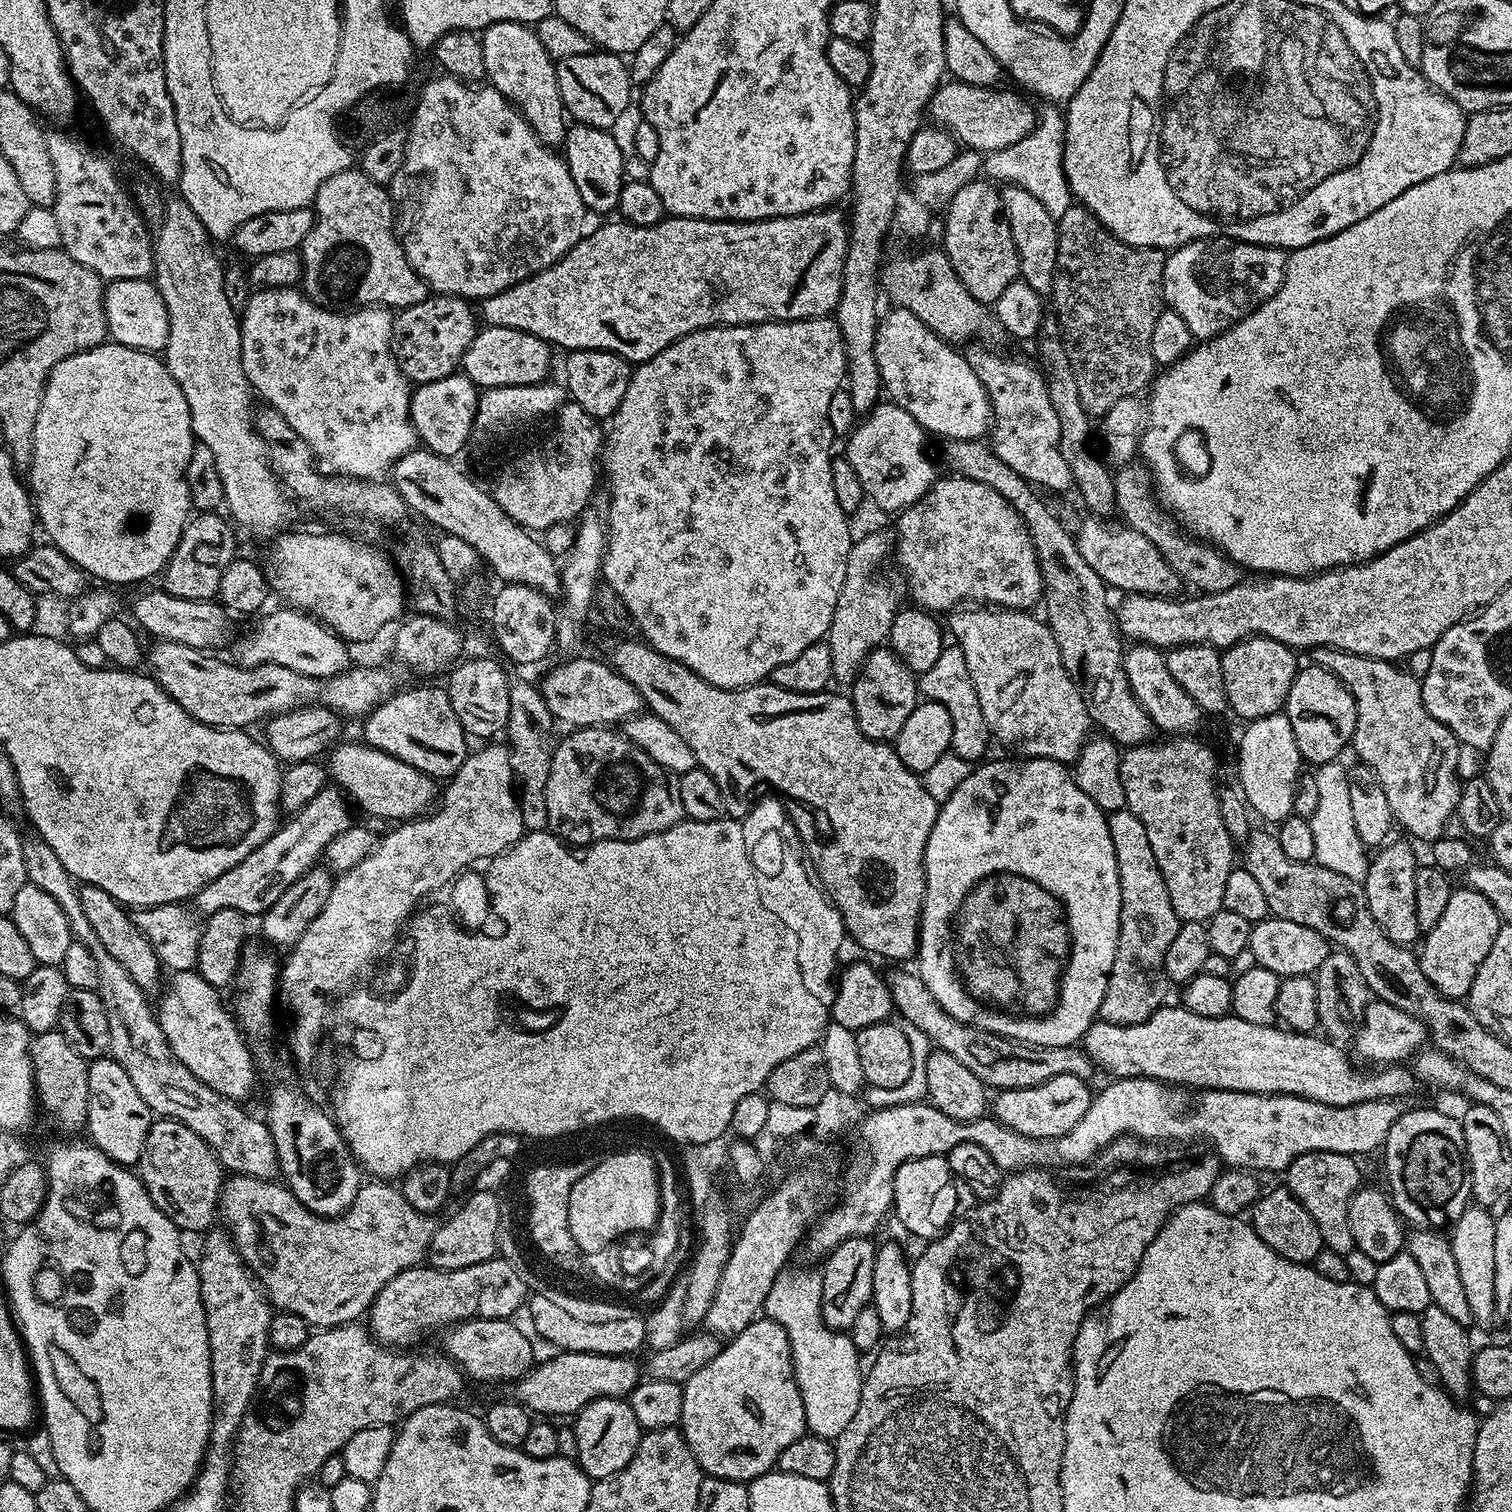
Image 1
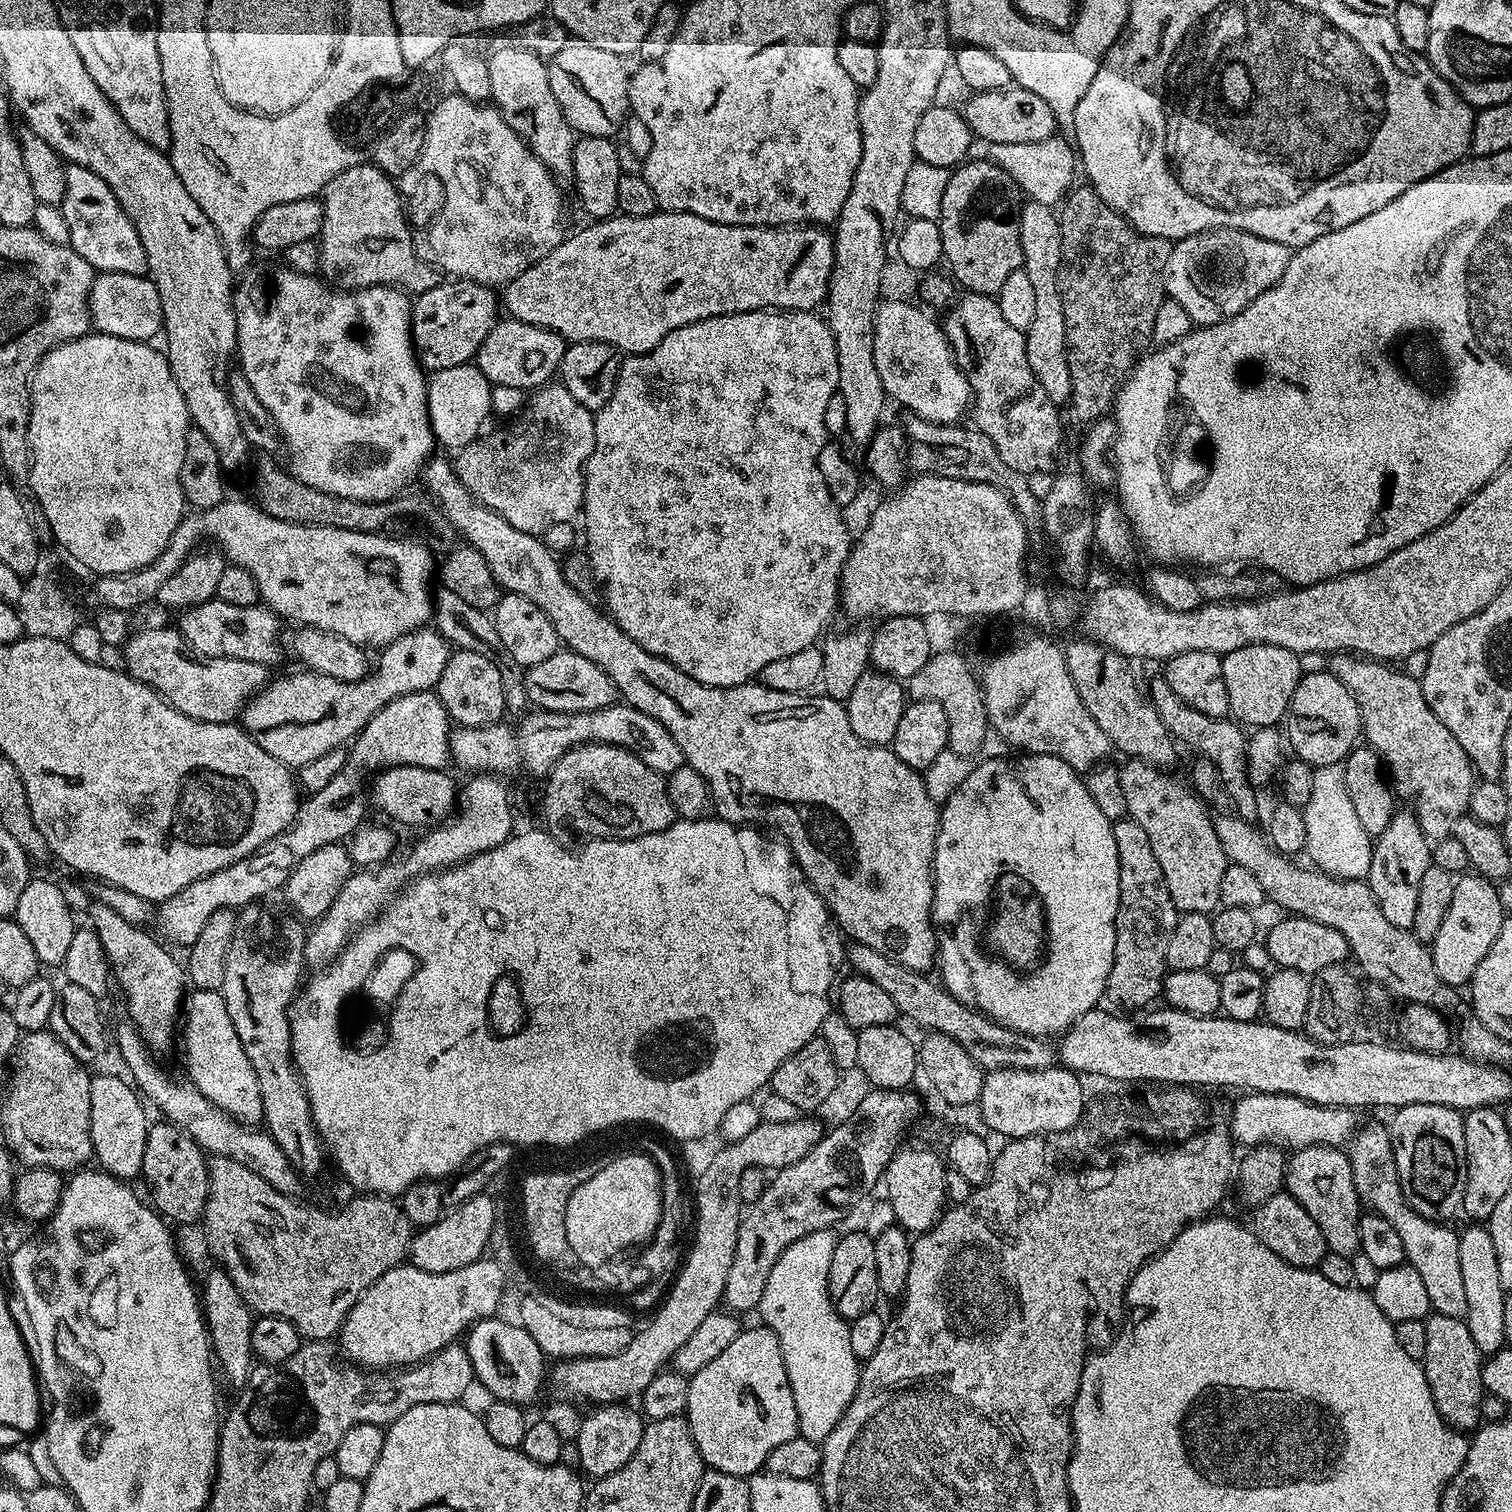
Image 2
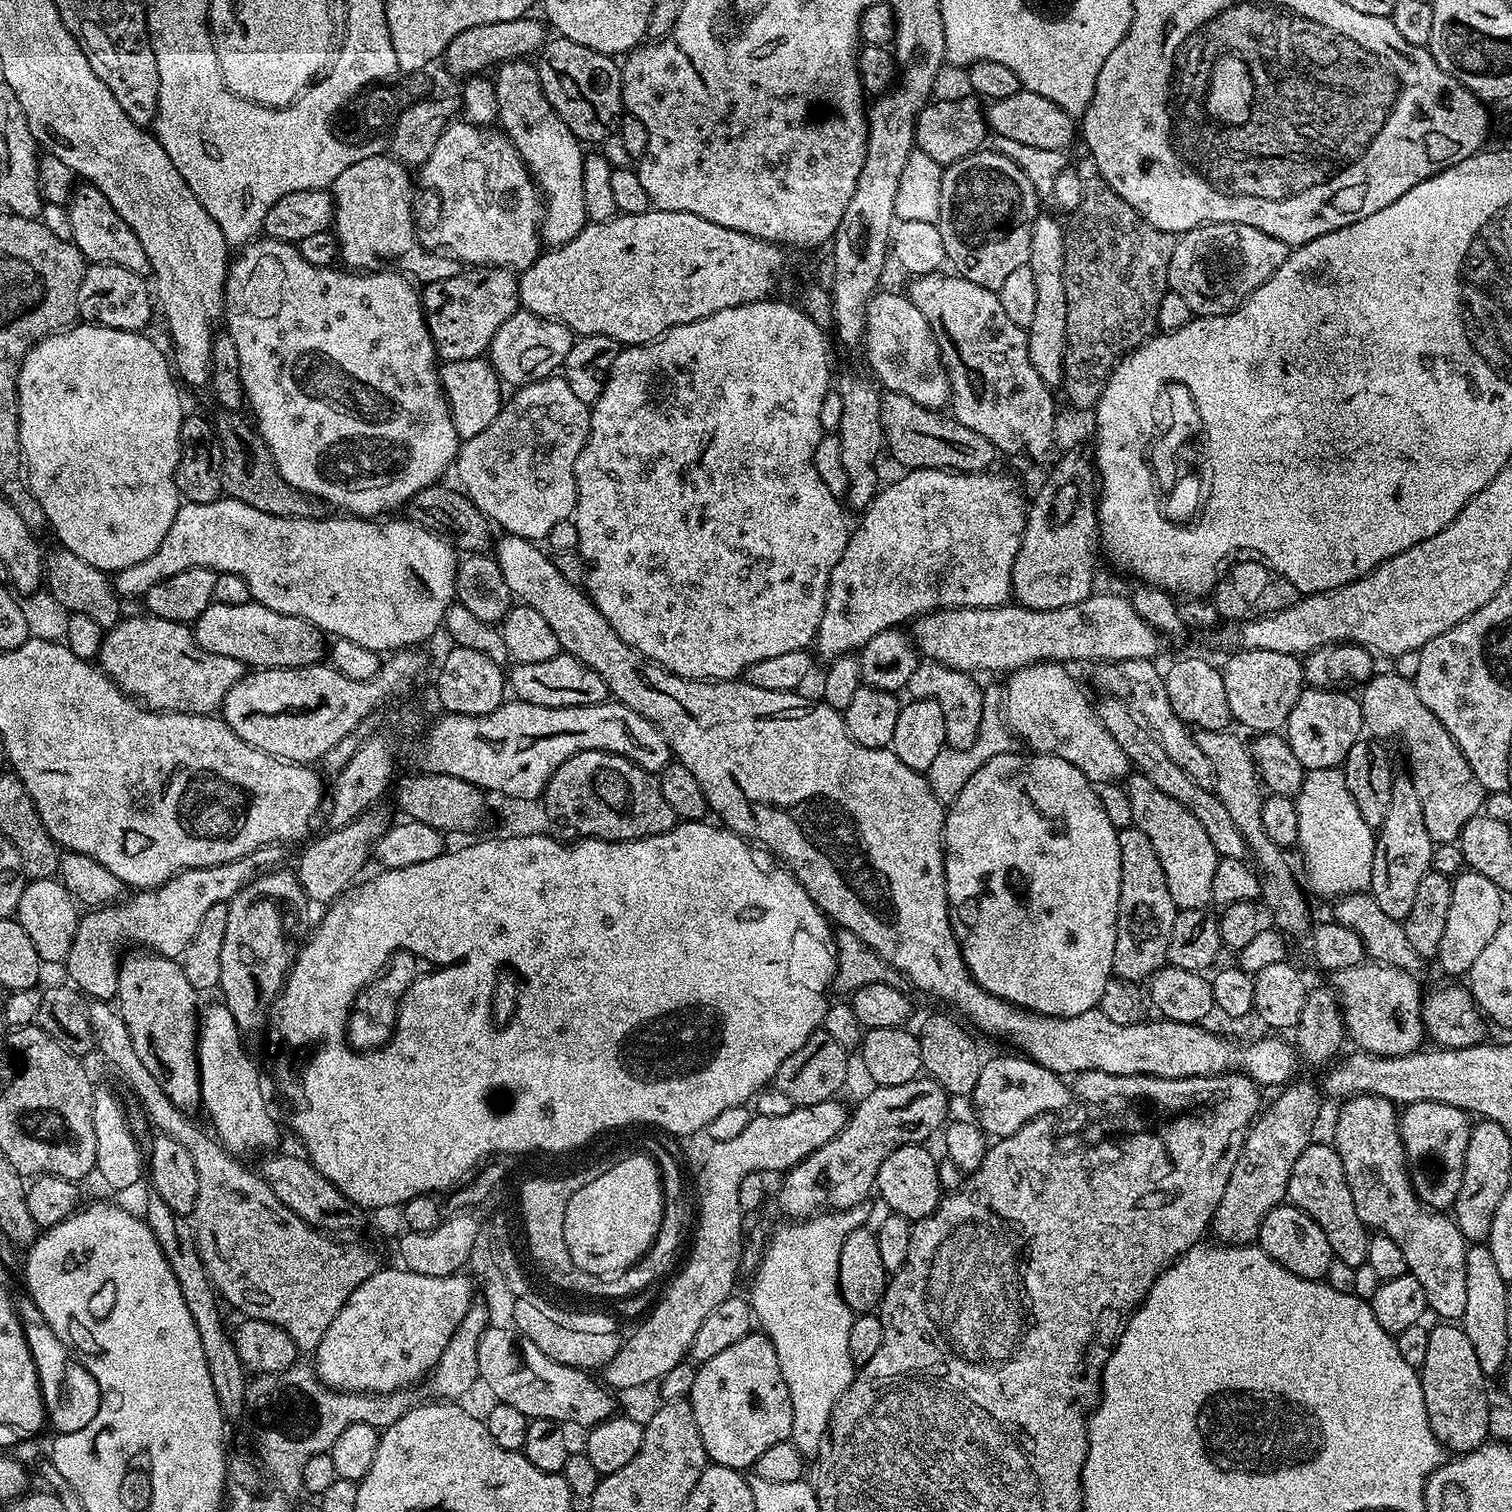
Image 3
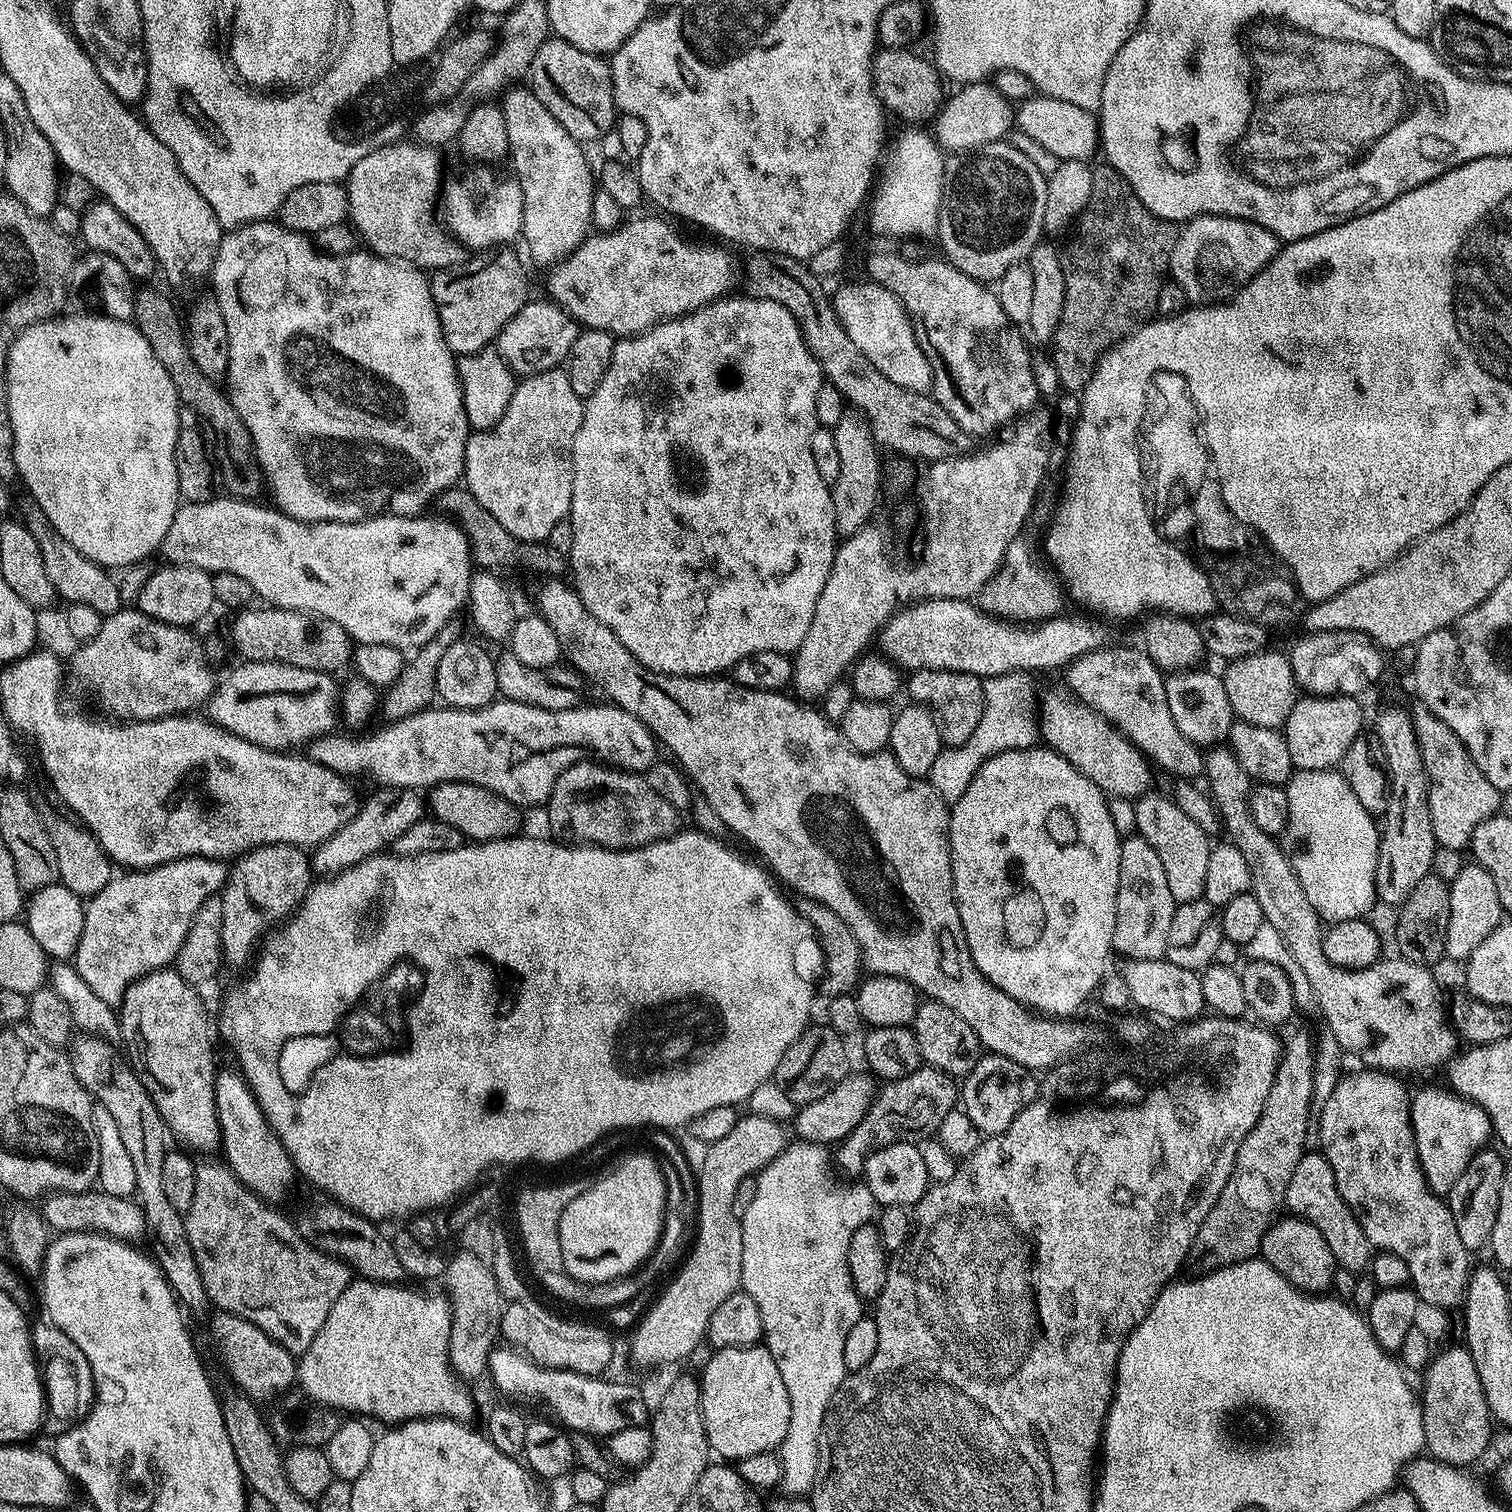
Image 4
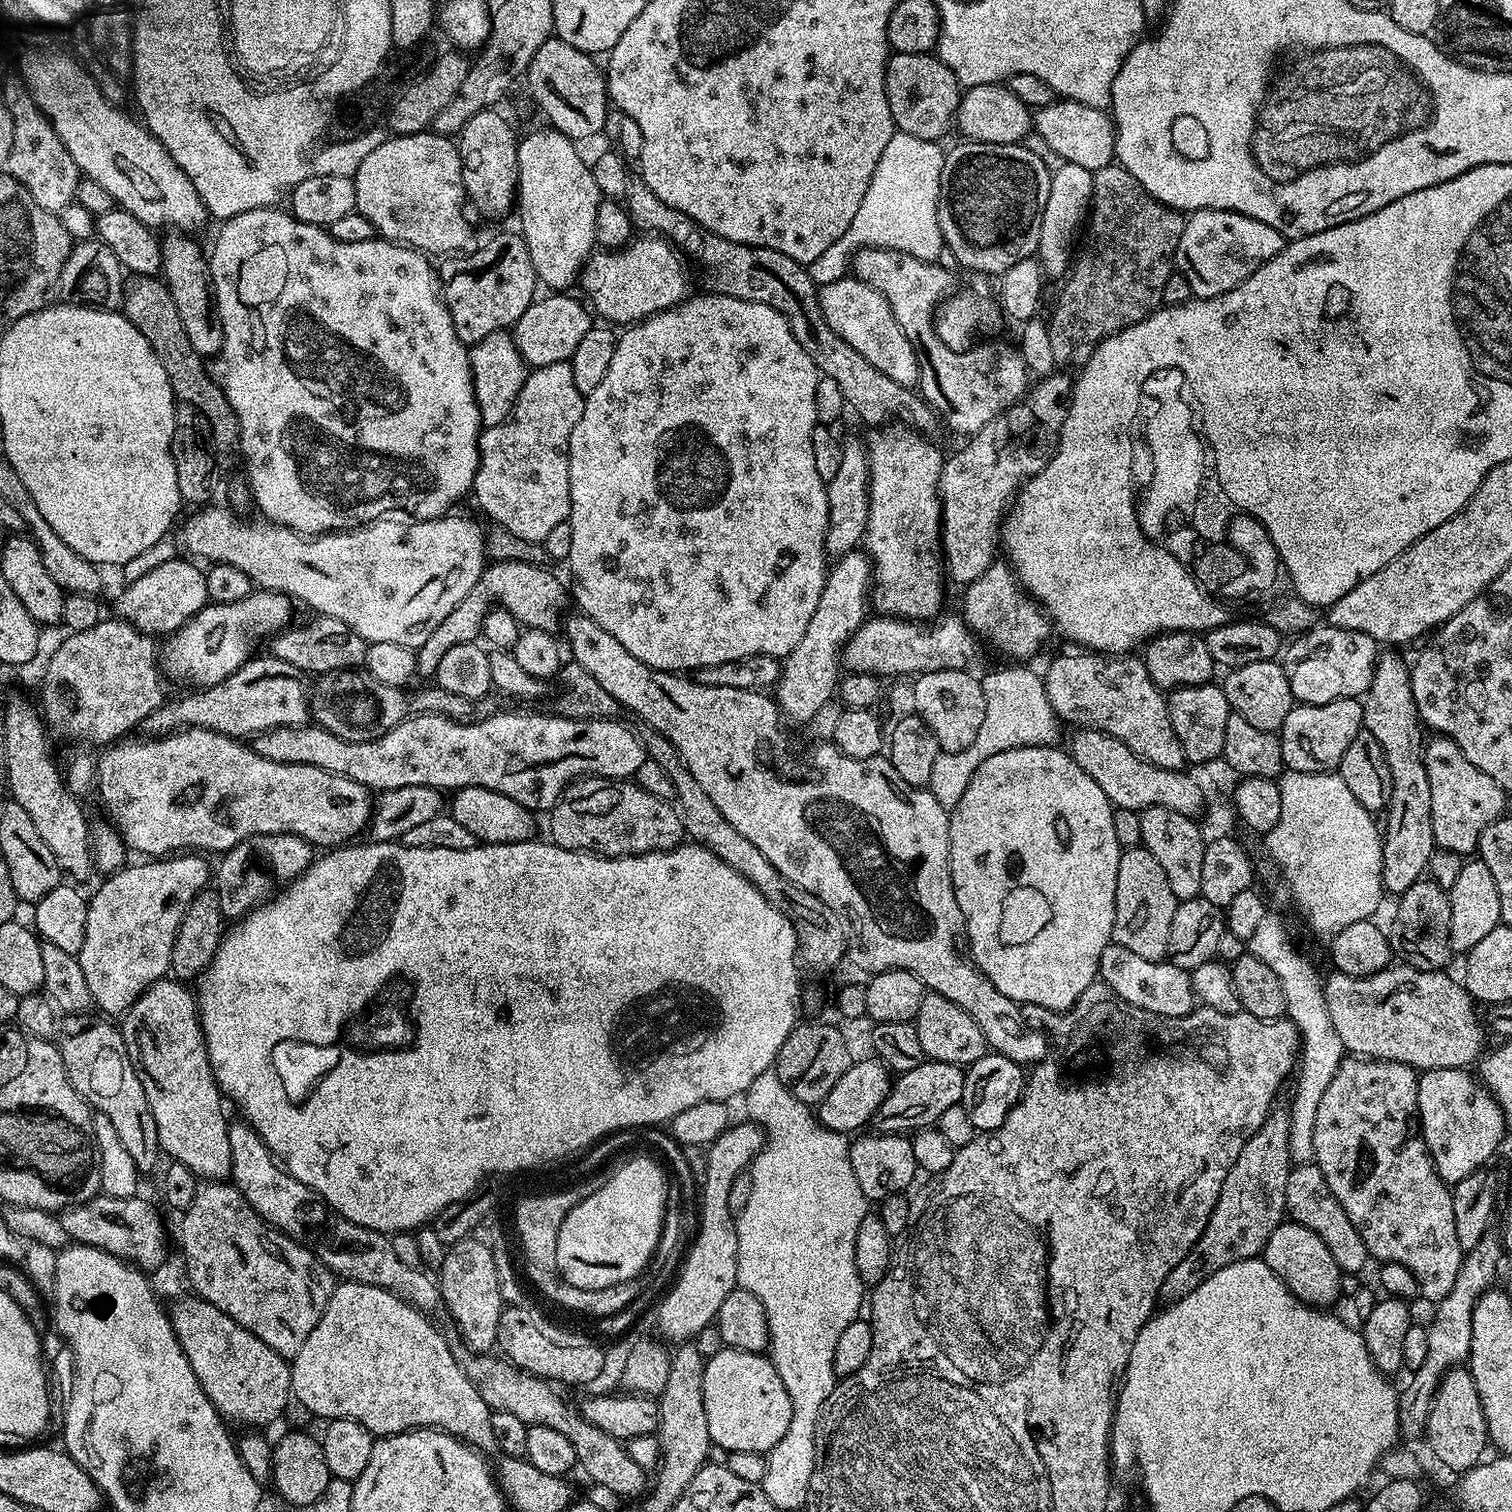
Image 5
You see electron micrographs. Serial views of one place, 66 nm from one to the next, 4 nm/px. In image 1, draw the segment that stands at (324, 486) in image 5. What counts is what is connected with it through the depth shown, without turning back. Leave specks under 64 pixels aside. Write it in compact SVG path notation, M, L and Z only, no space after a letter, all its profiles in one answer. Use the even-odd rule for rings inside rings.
M299 287L262 288L251 293L239 321L242 366L253 393L290 422L316 457L321 472L349 480L380 482L407 452L417 447L418 437L410 418L414 388L396 358L394 316L389 309L360 306L355 310L333 310L315 304Z

